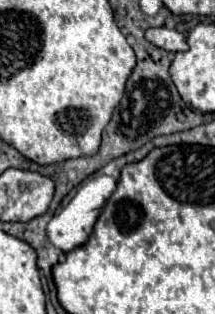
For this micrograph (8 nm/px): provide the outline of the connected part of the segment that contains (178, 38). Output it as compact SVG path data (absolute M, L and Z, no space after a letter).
M165 26L145 30L145 38L151 44L155 44L155 46L167 50L167 52L185 52L187 50L185 36L181 32L177 32L177 30L169 30Z

